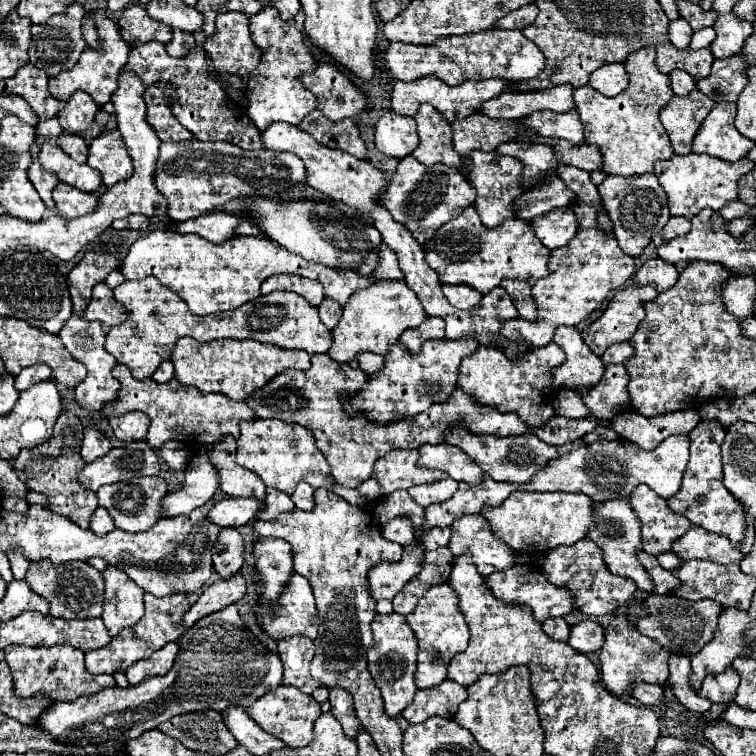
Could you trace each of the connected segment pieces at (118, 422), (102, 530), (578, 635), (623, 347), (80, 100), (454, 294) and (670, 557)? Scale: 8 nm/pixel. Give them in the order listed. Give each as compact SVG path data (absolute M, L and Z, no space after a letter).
M138 411L126 415L126 417L116 417L110 419L110 427L114 431L114 435L122 441L122 443L130 443L130 441L140 441L146 437L150 419Z
M98 507L90 519L90 529L96 535L106 535L108 531L114 529L114 519L110 517L110 513L104 507Z
M582 621L570 629L568 645L578 653L592 653L598 651L604 643L604 631L594 621Z
M622 341L622 343L616 343L616 345L608 347L600 359L602 359L604 365L610 365L610 363L622 363L622 361L628 359L632 353L634 353L632 345L630 345L628 341Z
M76 91L68 99L66 107L58 113L58 121L64 131L82 133L94 121L96 111L98 111L98 105L94 103L94 99L86 91Z
M442 285L442 291L446 299L456 307L456 309L474 309L480 301L482 295L470 287L470 285Z
M666 551L666 553L662 553L662 555L658 557L658 563L660 563L664 569L668 569L668 571L674 571L676 567L680 567L680 565L682 565L682 559L680 559L676 553L670 553L670 551Z

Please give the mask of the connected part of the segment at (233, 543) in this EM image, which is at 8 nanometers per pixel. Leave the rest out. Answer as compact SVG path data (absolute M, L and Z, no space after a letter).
M224 527L218 533L216 543L212 545L212 563L214 569L224 577L230 577L240 571L244 563L244 539L238 529Z

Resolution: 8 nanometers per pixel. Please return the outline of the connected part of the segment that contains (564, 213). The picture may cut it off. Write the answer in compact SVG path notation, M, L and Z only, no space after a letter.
M572 207L554 209L538 219L532 219L532 223L538 239L550 249L568 245L570 239L574 239L578 233L578 217L574 215Z

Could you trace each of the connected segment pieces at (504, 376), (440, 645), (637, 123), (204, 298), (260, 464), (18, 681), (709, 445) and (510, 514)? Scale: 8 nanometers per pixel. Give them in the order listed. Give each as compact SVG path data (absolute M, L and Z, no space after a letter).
M548 343L546 347L530 351L526 357L522 357L520 365L516 361L510 361L502 355L500 349L494 347L478 347L472 355L462 359L460 373L458 373L458 385L474 395L478 403L500 407L498 411L516 411L528 425L544 425L552 415L552 391L550 385L552 379L548 375L554 367L558 367L564 361L564 353L556 343Z
M444 583L444 585L430 587L420 599L416 611L406 619L418 639L418 669L414 673L416 685L420 689L436 687L446 679L446 669L450 659L458 651L464 651L468 647L468 625L462 613L458 611L458 603L456 603L454 591L450 591L450 585Z
M640 49L630 53L624 61L630 75L630 85L616 97L604 97L594 87L584 85L574 91L574 101L578 115L584 125L586 143L600 147L604 157L604 171L608 175L644 175L654 173L654 163L658 159L668 159L674 151L670 147L668 135L658 119L660 109L674 95L670 89L668 75L662 75L654 63L654 49Z
M156 229L150 231L148 235L138 237L128 253L126 253L126 263L122 263L120 271L126 279L142 279L148 275L154 275L160 283L166 287L172 287L194 311L196 315L212 315L212 313L222 313L236 309L248 301L254 301L260 297L260 285L264 279L270 275L278 273L294 273L294 275L304 275L308 279L318 279L324 283L326 297L338 301L340 305L346 305L346 299L362 287L368 287L374 281L380 279L402 279L402 271L398 267L398 259L392 253L390 247L382 245L380 249L380 263L370 279L360 277L354 267L334 271L326 265L310 263L284 247L274 245L268 239L260 237L234 237L230 243L214 245L200 235L188 233L174 233L170 229Z
M254 419L254 421L240 421L240 431L242 435L238 439L236 461L246 469L256 471L268 487L292 495L294 487L300 481L306 481L316 489L318 487L330 489L330 485L334 483L330 467L326 459L320 455L318 447L314 445L314 435L310 429L280 419Z
M10 645L4 649L6 663L14 677L14 687L18 697L32 697L42 691L56 701L74 701L78 697L88 697L99 693L102 689L116 686L112 675L92 675L84 665L84 651L72 645L52 645L52 647L24 647Z
M700 421L688 435L690 435L690 461L684 469L682 487L676 495L668 499L668 507L688 517L694 525L704 527L710 533L728 537L732 547L738 549L746 535L748 521L746 511L742 509L744 505L722 483L720 445L724 441L724 427L718 421Z
M514 491L506 503L498 507L482 507L482 515L490 521L498 539L514 547L518 553L530 553L534 549L550 551L558 545L572 545L588 535L596 527L594 501L578 493L538 493L538 491Z

